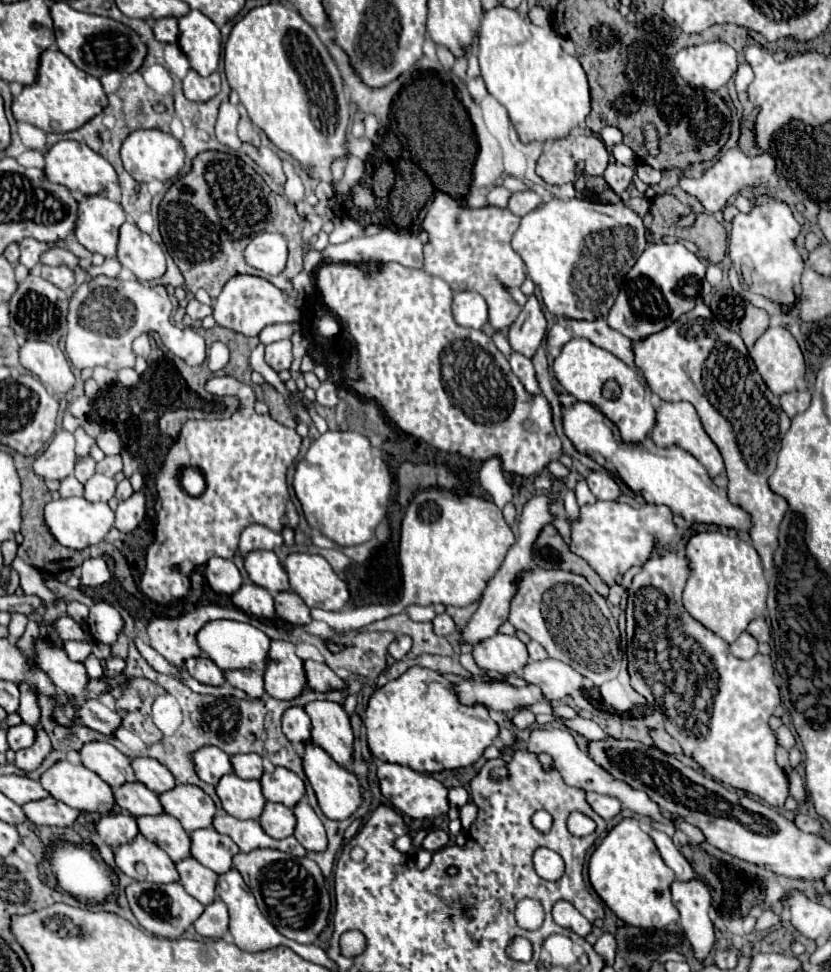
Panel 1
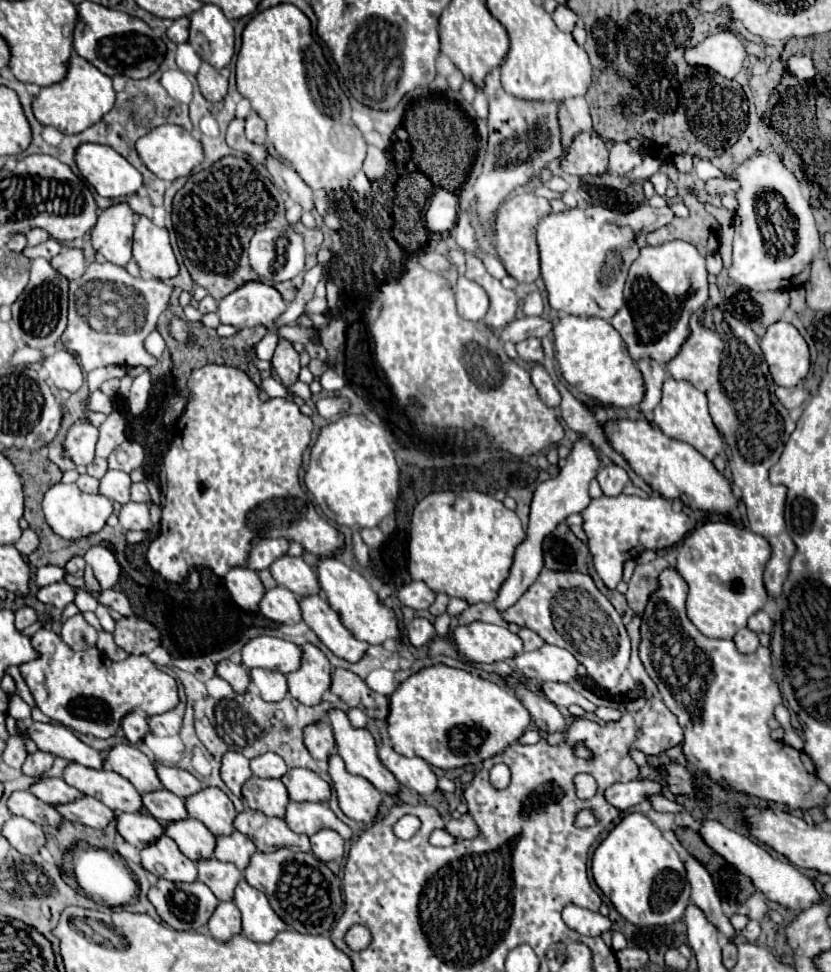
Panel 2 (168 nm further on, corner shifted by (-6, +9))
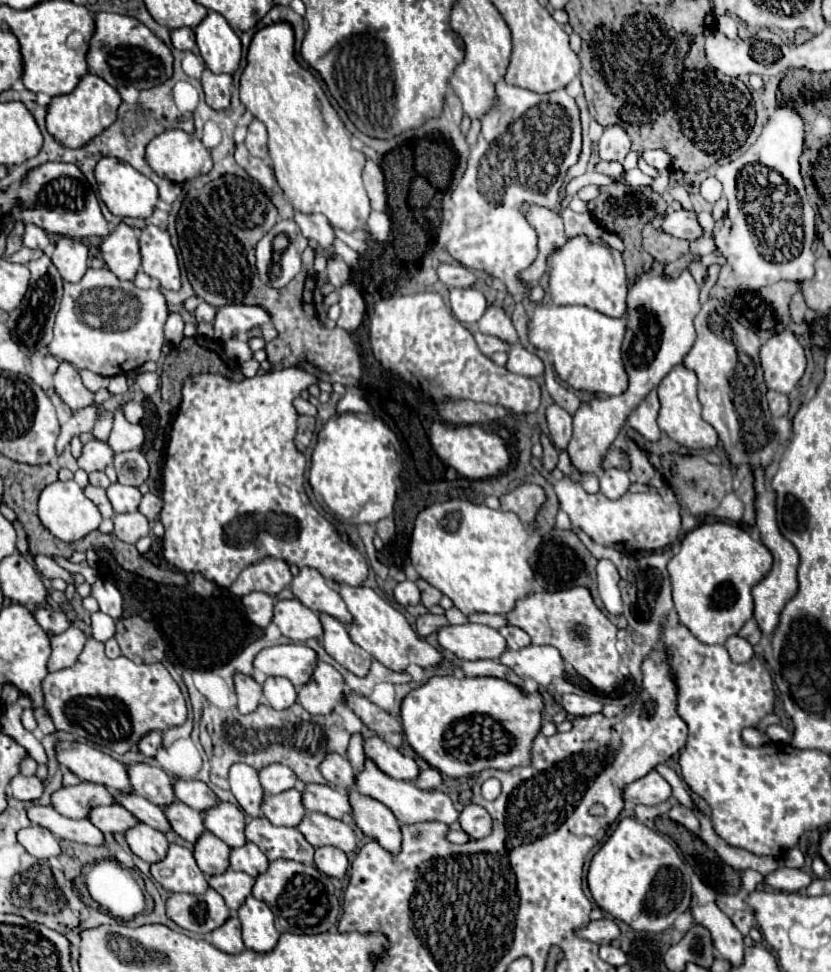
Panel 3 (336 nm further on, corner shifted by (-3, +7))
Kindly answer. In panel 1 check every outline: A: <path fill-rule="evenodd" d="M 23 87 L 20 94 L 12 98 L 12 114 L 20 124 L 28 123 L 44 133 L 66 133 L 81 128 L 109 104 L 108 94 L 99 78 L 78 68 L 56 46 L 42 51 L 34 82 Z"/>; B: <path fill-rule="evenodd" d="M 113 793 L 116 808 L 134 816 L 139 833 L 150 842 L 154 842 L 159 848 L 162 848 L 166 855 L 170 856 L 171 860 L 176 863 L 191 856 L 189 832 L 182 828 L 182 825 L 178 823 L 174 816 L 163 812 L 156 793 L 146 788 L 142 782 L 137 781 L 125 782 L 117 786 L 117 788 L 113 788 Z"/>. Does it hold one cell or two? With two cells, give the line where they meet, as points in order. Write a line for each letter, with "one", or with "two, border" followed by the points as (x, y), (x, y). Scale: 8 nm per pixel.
A: one
B: two, border (162, 812), (137, 815), (135, 817)

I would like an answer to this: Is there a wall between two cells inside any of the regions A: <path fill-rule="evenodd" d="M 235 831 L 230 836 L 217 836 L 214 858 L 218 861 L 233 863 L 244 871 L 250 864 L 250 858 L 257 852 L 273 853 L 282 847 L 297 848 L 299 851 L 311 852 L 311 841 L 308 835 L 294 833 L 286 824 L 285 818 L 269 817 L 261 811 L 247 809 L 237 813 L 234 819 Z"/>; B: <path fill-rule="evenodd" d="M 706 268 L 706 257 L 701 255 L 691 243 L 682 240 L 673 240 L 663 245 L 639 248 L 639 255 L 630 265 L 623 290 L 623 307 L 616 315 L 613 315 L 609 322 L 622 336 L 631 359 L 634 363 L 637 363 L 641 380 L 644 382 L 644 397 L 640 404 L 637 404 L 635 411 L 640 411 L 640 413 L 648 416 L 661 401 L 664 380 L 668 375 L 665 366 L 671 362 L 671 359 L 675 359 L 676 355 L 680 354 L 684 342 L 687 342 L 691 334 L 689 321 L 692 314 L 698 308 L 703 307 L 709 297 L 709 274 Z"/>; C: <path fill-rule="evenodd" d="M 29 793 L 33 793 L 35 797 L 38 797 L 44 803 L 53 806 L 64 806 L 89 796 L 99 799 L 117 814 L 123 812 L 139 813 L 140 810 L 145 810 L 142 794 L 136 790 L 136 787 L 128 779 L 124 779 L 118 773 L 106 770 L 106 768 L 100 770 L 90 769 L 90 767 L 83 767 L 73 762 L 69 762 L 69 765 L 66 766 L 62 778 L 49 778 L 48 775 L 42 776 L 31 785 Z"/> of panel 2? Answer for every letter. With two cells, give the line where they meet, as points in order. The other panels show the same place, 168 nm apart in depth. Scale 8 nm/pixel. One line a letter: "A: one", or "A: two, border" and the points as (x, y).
A: two, border (235, 830), (237, 829), (245, 834), (255, 845), (257, 851)
B: two, border (637, 363), (644, 358), (649, 358), (664, 366)
C: two, border (63, 778), (67, 784), (78, 788), (85, 795)

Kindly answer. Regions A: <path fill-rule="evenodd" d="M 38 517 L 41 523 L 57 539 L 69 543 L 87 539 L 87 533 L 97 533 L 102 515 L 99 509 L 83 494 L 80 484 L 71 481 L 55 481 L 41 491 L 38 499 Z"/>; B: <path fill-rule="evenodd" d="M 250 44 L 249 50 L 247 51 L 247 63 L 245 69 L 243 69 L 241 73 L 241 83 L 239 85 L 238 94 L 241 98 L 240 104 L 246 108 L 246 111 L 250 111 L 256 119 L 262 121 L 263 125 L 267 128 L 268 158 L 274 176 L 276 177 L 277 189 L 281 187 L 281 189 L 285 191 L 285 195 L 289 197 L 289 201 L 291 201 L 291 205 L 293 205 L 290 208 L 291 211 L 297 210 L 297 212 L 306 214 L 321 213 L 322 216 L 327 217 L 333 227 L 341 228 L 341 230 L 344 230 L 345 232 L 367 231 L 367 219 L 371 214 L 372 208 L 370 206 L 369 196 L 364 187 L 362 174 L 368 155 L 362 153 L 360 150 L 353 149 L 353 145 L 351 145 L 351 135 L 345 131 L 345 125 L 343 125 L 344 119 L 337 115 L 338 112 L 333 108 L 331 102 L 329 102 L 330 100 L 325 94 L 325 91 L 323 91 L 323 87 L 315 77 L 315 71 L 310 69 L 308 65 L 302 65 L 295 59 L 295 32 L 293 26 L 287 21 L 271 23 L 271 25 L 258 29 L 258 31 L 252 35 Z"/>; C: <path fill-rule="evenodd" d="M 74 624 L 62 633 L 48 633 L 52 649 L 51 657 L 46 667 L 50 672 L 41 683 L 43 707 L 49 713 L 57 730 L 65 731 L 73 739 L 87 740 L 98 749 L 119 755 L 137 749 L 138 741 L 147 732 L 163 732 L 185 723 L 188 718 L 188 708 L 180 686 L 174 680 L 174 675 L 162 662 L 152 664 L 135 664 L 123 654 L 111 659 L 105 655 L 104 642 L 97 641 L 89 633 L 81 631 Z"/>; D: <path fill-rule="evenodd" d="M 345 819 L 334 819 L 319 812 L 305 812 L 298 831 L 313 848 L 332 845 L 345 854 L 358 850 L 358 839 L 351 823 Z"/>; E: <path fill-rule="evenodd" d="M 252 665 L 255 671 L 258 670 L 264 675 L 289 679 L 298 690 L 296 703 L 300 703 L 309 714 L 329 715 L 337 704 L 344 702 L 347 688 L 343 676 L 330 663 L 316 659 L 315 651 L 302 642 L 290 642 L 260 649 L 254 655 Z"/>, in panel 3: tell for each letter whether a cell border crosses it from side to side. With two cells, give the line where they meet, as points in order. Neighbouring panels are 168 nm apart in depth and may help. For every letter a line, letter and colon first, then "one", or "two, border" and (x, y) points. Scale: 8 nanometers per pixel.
A: one
B: one
C: two, border (90, 637), (85, 642), (73, 664), (50, 672)
D: one
E: two, border (318, 660), (309, 679), (298, 690)

